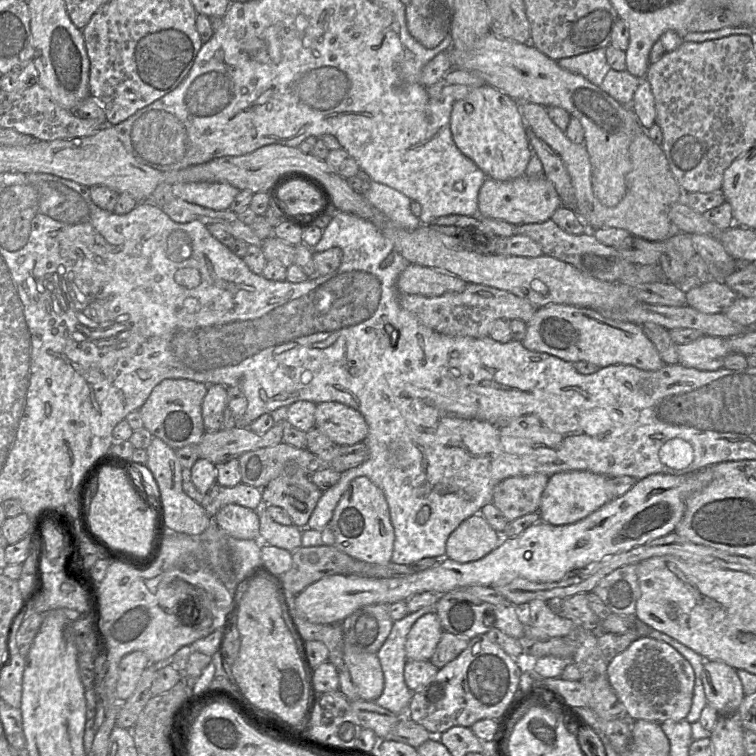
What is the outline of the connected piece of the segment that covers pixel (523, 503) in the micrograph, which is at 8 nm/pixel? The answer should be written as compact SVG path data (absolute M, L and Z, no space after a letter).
M542 473L506 478L495 487L492 504L509 522L538 513L548 480L549 476Z

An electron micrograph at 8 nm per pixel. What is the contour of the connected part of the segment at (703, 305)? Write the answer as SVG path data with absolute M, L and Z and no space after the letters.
M709 281L685 294L686 306L706 314L725 313L738 298L726 284L717 281Z

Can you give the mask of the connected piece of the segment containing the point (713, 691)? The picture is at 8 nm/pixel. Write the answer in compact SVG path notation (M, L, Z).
M705 661L701 680L709 706L720 716L737 713L745 695L734 668L719 661Z

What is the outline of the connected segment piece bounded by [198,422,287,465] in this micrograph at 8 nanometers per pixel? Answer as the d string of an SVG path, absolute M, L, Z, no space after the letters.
M276 423L266 433L257 435L249 428L233 428L205 433L198 444L200 458L218 465L238 458L242 454L282 442L283 431L287 424Z

